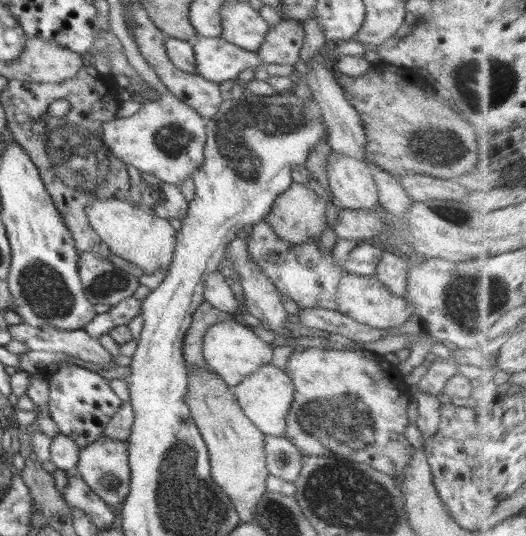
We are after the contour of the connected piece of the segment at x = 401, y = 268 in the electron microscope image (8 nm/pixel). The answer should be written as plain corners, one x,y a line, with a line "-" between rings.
383,248
375,277
393,294
403,297
405,296
405,287
407,287
407,270
408,261
406,259
395,256

